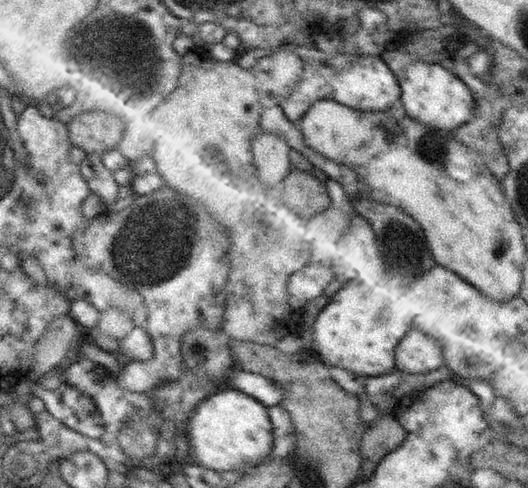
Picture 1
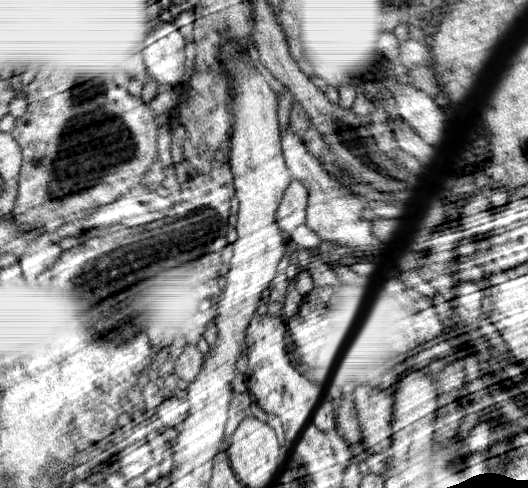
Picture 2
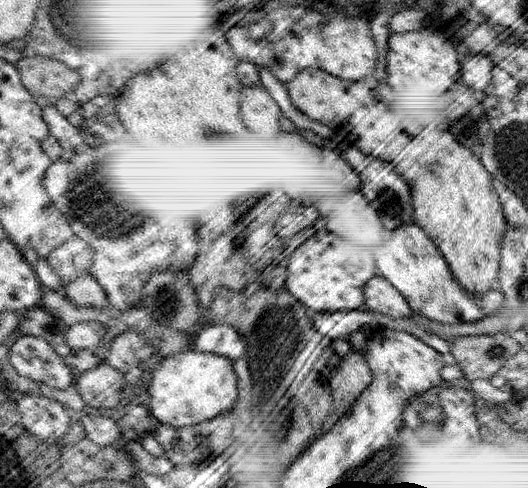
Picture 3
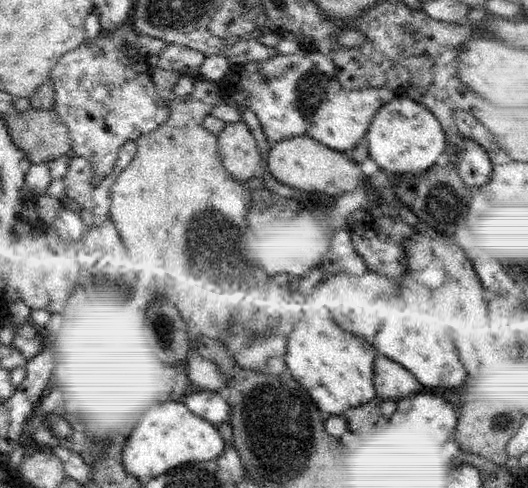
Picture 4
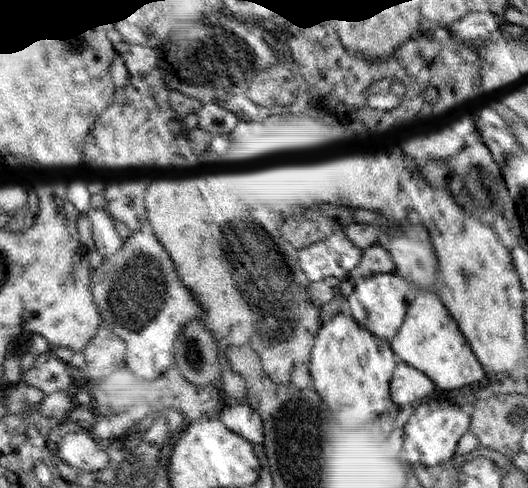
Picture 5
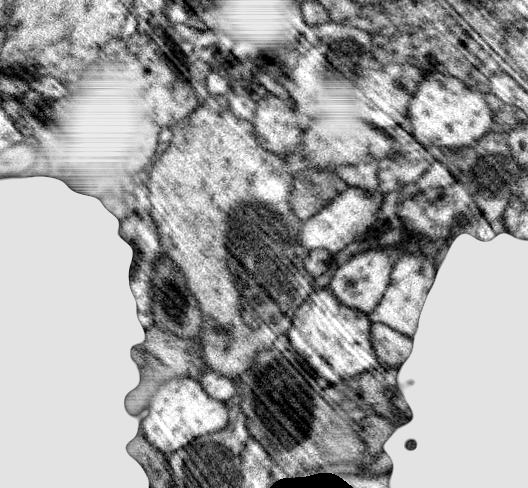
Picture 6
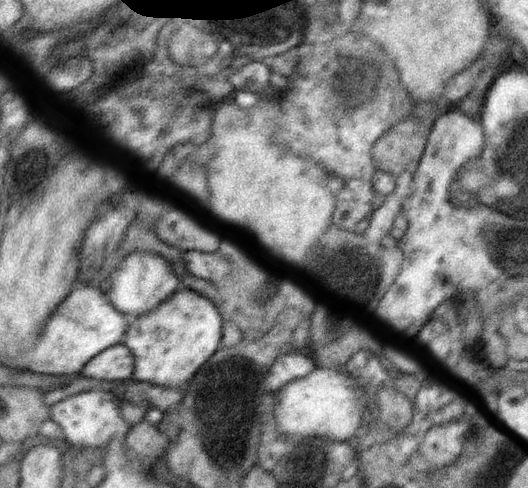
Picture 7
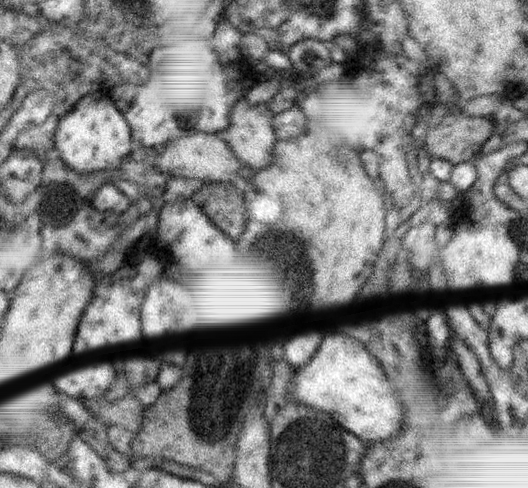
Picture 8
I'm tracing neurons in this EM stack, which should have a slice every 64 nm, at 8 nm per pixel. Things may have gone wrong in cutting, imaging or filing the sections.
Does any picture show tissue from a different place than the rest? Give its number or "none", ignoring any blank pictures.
2

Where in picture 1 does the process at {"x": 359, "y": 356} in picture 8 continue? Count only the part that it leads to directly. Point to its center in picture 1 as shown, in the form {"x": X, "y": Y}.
{"x": 232, "y": 431}

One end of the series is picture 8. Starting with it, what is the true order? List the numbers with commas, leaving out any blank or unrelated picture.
8, 6, 4, 5, 7, 3, 1

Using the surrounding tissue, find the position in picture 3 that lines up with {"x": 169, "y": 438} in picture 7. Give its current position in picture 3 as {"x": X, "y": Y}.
{"x": 330, "y": 377}

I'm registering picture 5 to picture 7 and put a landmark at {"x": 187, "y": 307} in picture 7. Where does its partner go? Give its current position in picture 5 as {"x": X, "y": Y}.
{"x": 342, "y": 331}

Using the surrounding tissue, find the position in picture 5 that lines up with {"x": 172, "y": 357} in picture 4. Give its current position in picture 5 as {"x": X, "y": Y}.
{"x": 202, "y": 371}

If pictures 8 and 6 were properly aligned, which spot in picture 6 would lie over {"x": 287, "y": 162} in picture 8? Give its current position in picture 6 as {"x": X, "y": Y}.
{"x": 243, "y": 142}

